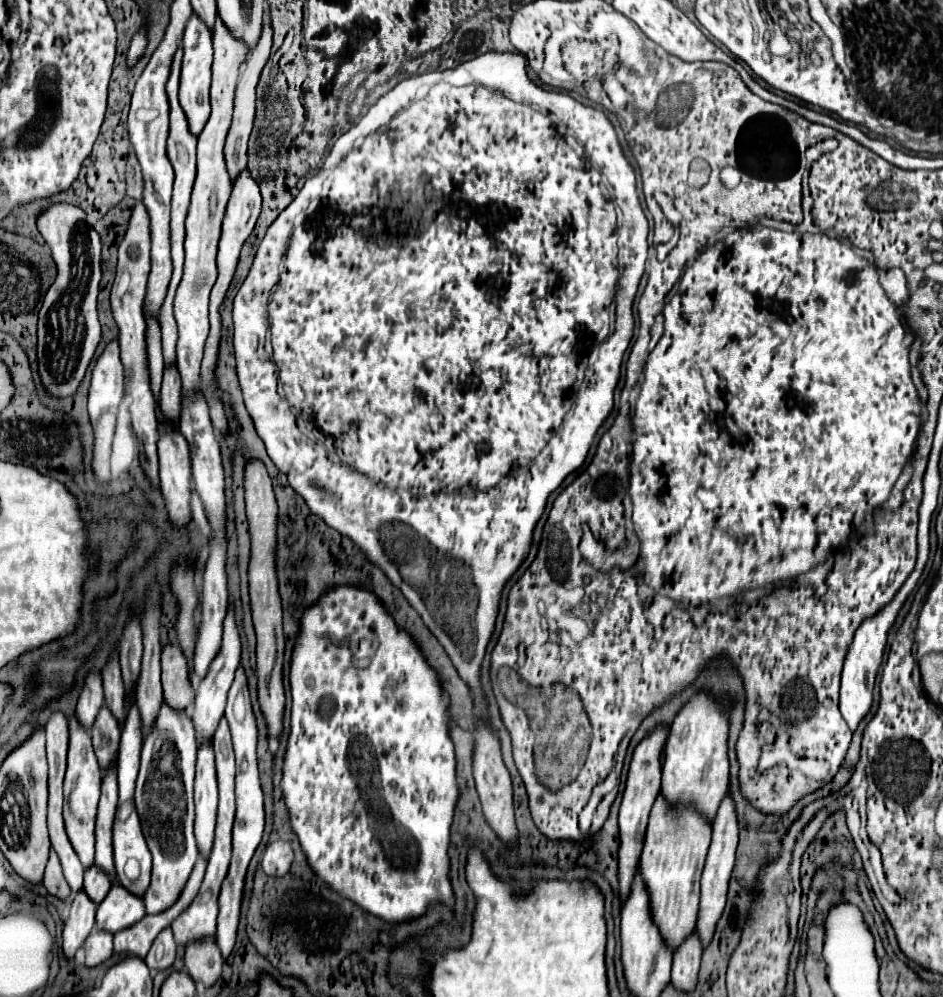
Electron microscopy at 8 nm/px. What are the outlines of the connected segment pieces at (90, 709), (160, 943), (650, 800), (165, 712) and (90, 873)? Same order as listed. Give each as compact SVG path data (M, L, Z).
M89 672L83 684L83 690L79 694L77 702L77 716L81 718L81 724L89 730L93 724L93 718L97 716L97 710L103 704L103 686L101 686L101 674Z
M167 928L161 930L161 934L155 938L151 950L147 952L145 956L145 962L149 968L155 968L155 970L161 970L161 968L169 968L175 960L175 940L173 940L173 932Z
M659 726L633 752L633 760L631 760L631 768L629 768L629 776L627 776L627 786L625 786L623 802L621 802L621 810L619 810L619 840L621 840L621 844L619 844L619 902L621 902L621 906L627 902L633 880L637 876L649 814L651 814L651 808L659 796L659 788L661 788L659 752L661 752L661 746L665 742L665 736L667 736L667 730L663 726Z
M165 700L141 750L141 770L135 788L135 808L141 818L147 846L153 854L153 876L145 892L147 914L163 912L173 904L185 886L197 860L197 840L193 834L193 780L195 780L195 726L187 710L175 710Z
M91 864L89 868L85 868L85 892L89 892L89 898L93 898L95 902L101 902L109 886L111 886L111 878L103 868L99 868L97 864Z

